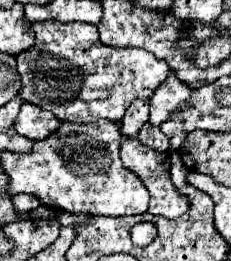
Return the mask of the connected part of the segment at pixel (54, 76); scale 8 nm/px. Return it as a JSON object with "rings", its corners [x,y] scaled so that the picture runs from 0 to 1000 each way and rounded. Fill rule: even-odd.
{"rings":[[[156,84],[139,92],[156,130],[156,161],[139,184],[87,199],[69,215],[78,284],[95,307],[87,375],[104,391],[156,398],[208,429],[225,429],[268,467],[398,467],[398,460],[485,460],[519,467],[545,414],[580,375],[649,375],[667,345],[719,307],[727,245],[667,207],[606,184],[494,184],[459,176],[424,146],[424,107],[381,84]]]}

